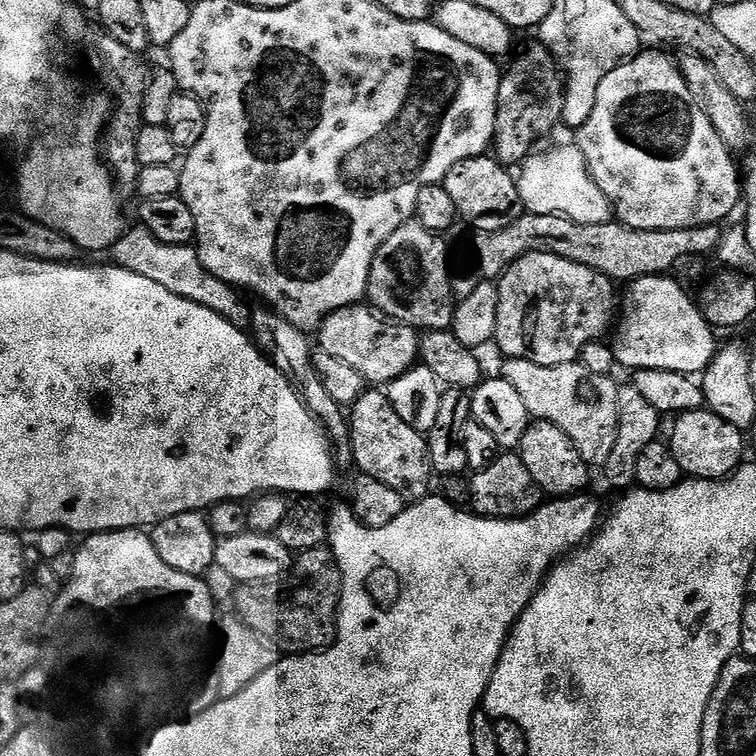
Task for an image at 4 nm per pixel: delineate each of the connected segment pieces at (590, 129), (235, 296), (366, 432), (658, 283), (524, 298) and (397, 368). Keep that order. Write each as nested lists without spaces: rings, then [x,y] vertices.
[[[641,51],[639,54],[625,59],[606,78],[602,78],[602,86],[598,86],[598,98],[594,102],[594,114],[586,118],[586,122],[575,133],[575,143],[580,149],[580,153],[586,158],[586,166],[602,194],[612,203],[612,210],[615,219],[621,224],[630,226],[634,230],[682,230],[683,228],[697,228],[707,224],[720,224],[731,214],[732,211],[739,209],[742,204],[742,172],[734,161],[733,153],[718,138],[718,130],[710,124],[710,118],[698,110],[698,102],[694,102],[686,82],[682,78],[679,67],[672,64],[664,56],[659,56],[656,52]]]
[[[136,224],[129,227],[118,242],[110,250],[110,255],[119,267],[130,270],[132,273],[141,274],[144,278],[153,279],[160,286],[166,287],[179,297],[188,297],[207,309],[221,314],[231,324],[247,327],[251,321],[249,305],[245,305],[241,293],[232,285],[222,282],[216,275],[210,274],[202,266],[193,245],[162,243],[154,238],[143,225]]]
[[[365,390],[350,406],[350,427],[352,429],[352,458],[355,467],[360,467],[359,471],[363,473],[363,475],[369,476],[370,478],[378,478],[378,482],[383,482],[386,486],[390,486],[390,490],[398,490],[398,494],[402,494],[405,498],[420,498],[429,491],[430,484],[427,484],[428,475],[433,475],[434,469],[432,459],[428,457],[428,442],[425,433],[406,426],[406,422],[402,422],[402,418],[398,418],[397,412],[394,411],[394,406],[390,406],[390,398],[388,397],[387,391]]]
[[[668,274],[643,276],[627,285],[628,297],[623,297],[622,315],[614,328],[616,341],[610,344],[621,369],[653,368],[700,374],[715,358],[717,333],[706,322],[699,303],[693,297],[691,300],[683,286],[672,278]]]
[[[531,252],[518,258],[500,276],[496,288],[498,312],[495,346],[505,352],[505,357],[526,358],[526,362],[538,362],[538,366],[558,366],[579,361],[580,351],[588,344],[603,341],[618,316],[617,285],[611,278],[558,254]]]
[[[368,306],[339,308],[324,317],[318,329],[319,347],[334,358],[342,358],[362,374],[362,378],[372,386],[387,386],[394,378],[406,374],[417,363],[420,354],[420,336],[417,329],[393,322],[377,314]]]

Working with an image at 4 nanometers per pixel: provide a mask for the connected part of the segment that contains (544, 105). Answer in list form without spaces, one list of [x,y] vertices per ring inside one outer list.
[[[539,42],[520,52],[520,57],[501,75],[496,107],[494,156],[505,166],[523,165],[537,147],[536,139],[544,136],[564,119],[566,76],[551,52]]]

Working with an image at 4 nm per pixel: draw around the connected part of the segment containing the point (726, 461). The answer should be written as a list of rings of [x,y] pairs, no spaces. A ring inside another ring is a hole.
[[[707,407],[681,412],[673,420],[676,421],[672,424],[672,437],[667,437],[666,443],[685,477],[694,480],[727,480],[745,459],[745,433]]]

